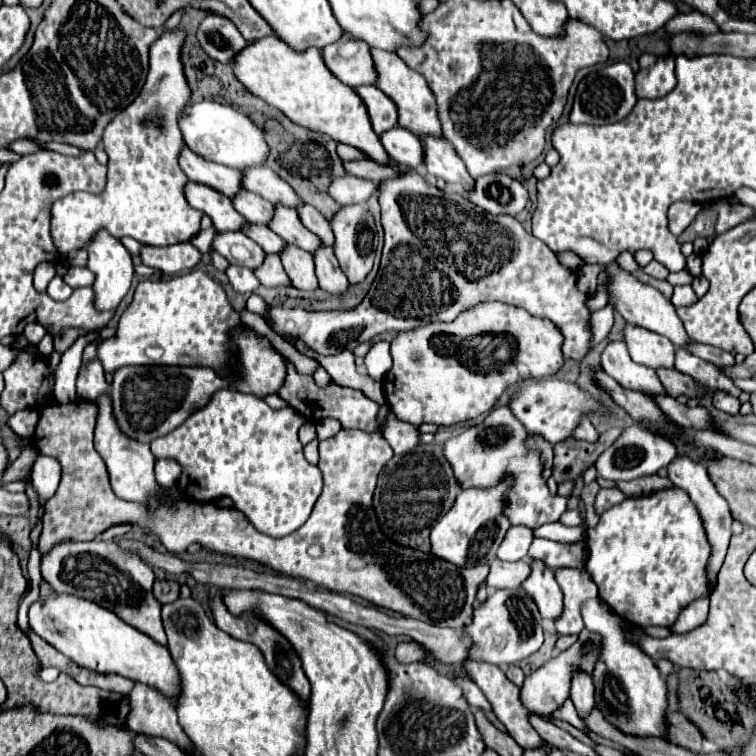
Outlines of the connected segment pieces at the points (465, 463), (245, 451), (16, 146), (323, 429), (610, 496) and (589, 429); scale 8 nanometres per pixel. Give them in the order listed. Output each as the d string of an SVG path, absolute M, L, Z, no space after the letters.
M498 405L488 413L488 417L466 429L464 433L448 439L444 443L444 459L452 465L454 477L462 489L478 487L490 489L496 487L504 477L512 477L512 485L506 489L506 507L504 515L510 525L524 525L528 529L536 529L546 523L554 523L566 511L568 497L552 495L546 479L542 477L542 459L538 449L530 449L526 445L528 431L524 425L512 415L506 405Z
M220 389L210 397L206 407L196 409L178 429L154 439L150 447L156 459L174 459L182 467L176 489L184 501L208 503L220 497L230 497L256 531L280 539L294 533L308 521L324 485L320 469L304 459L302 443L298 441L298 429L302 423L302 415L292 407L272 409L252 393Z
M20 139L20 141L14 141L12 145L8 145L10 151L14 151L16 155L26 155L26 153L32 153L32 151L38 151L40 147L34 143L34 141L28 141L28 139Z
M324 419L324 421L320 421L316 425L316 429L318 429L318 439L324 441L324 439L334 437L342 429L342 425L338 421L334 421L334 419Z
M600 489L598 497L596 497L596 513L602 515L608 507L622 503L624 499L626 499L626 495L620 489Z
M583 417L580 425L574 430L573 438L594 443L599 434L588 417Z

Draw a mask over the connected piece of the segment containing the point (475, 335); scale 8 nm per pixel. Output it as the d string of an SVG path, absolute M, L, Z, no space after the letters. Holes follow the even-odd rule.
M482 303L462 313L452 323L430 323L406 333L398 333L390 343L394 365L384 379L388 407L398 419L404 419L416 427L422 423L450 427L474 419L482 413L488 413L508 387L526 379L542 379L558 373L564 363L560 343L562 335L556 331L552 321L502 303ZM414 355L420 355L420 361L414 361Z

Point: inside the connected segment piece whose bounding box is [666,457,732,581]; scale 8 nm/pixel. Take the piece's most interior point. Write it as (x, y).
(686, 473)

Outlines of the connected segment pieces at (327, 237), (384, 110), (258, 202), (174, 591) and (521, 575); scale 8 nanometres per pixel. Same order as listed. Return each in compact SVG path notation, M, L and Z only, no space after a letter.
M302 205L302 207L298 207L298 215L300 215L302 225L306 229L310 229L314 235L318 235L318 239L322 243L334 243L334 235L332 235L330 223L320 211L312 209L310 205Z
M362 85L362 87L356 87L354 91L362 99L362 103L366 105L376 135L382 135L384 131L392 129L392 125L398 123L396 105L384 93L380 93L378 87L374 87L374 85Z
M240 189L234 197L232 197L232 205L236 207L236 211L250 223L260 223L266 225L268 219L272 217L272 203L268 203L266 199L262 199L256 193L250 193L246 189Z
M156 579L152 591L154 591L154 597L160 603L172 603L172 599L178 597L178 581L172 581L172 579Z
M500 559L490 563L490 573L486 579L488 589L518 589L524 579L528 579L532 573L530 559L504 563Z

